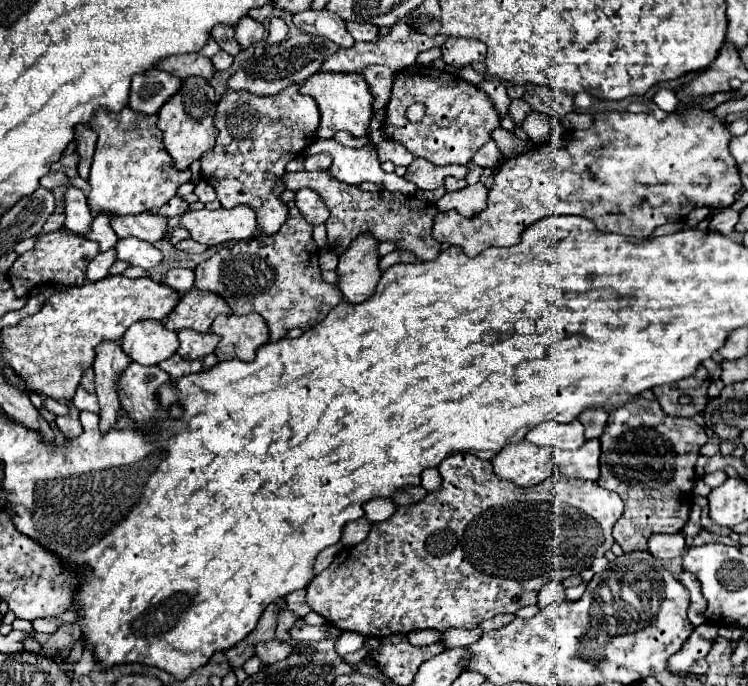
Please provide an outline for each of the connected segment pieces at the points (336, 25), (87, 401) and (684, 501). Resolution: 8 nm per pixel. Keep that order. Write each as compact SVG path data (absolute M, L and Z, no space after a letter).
M308 9L304 13L296 13L296 15L292 15L292 23L308 35L326 37L340 47L352 47L356 43L352 39L352 35L348 33L348 29L344 29L346 23L336 13L326 11L326 9L322 9L322 11Z
M78 387L78 391L76 391L76 395L74 395L72 403L74 403L74 405L76 405L80 411L90 411L96 414L98 414L100 411L100 406L98 404L96 395L86 393L82 387Z
M636 397L610 413L606 431L600 437L602 455L596 483L616 491L626 503L622 517L614 525L614 539L624 553L646 551L650 535L682 531L694 501L694 465L706 441L708 435L702 425L694 419L664 413L658 401Z

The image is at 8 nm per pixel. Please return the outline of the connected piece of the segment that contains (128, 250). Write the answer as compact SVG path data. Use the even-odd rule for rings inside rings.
M120 239L116 243L116 253L120 261L126 261L128 265L134 265L134 267L142 267L144 271L156 267L162 261L160 249L140 239Z

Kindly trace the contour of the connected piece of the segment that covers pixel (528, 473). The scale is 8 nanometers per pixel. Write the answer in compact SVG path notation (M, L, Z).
M520 441L502 449L492 459L492 467L494 475L500 479L522 487L532 487L556 471L556 461L552 459L550 447L536 447L528 441Z

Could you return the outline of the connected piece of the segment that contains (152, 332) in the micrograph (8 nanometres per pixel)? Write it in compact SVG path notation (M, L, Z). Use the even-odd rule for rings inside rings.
M138 321L122 337L124 353L142 365L158 365L178 349L176 333L164 329L160 321Z

